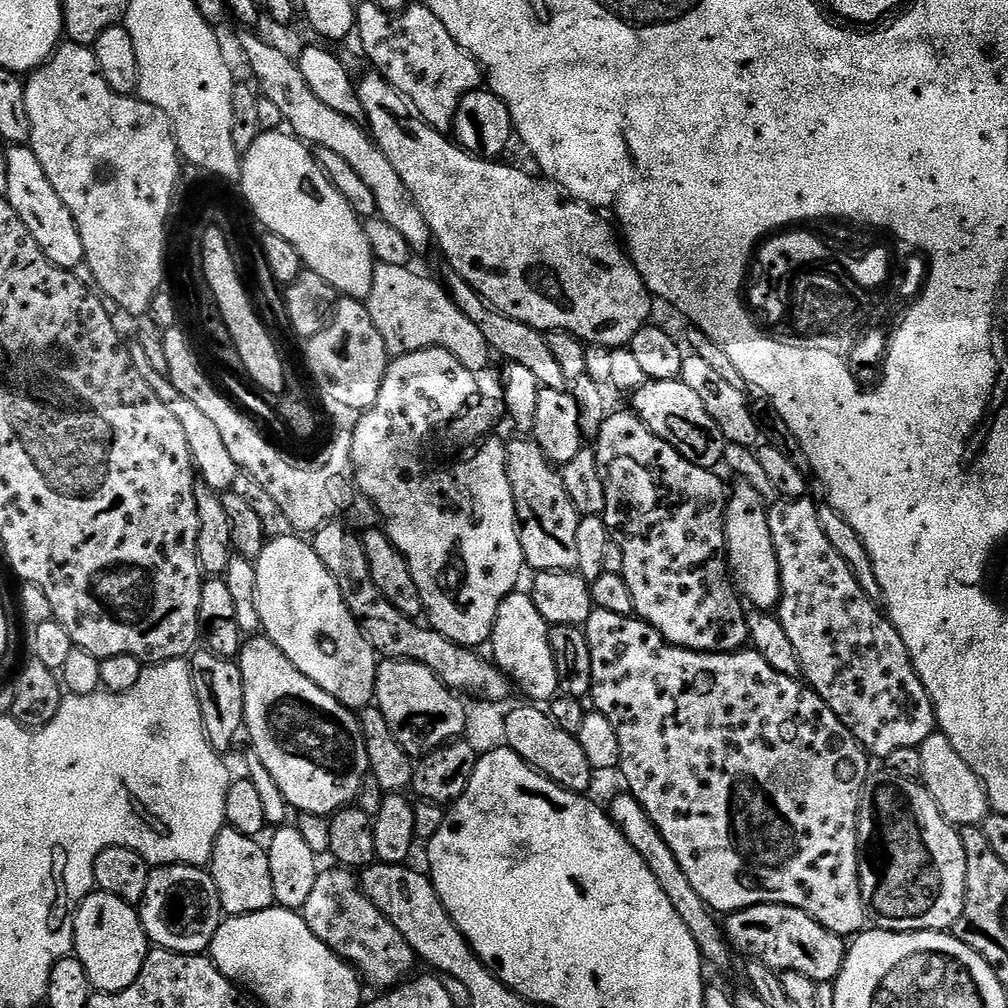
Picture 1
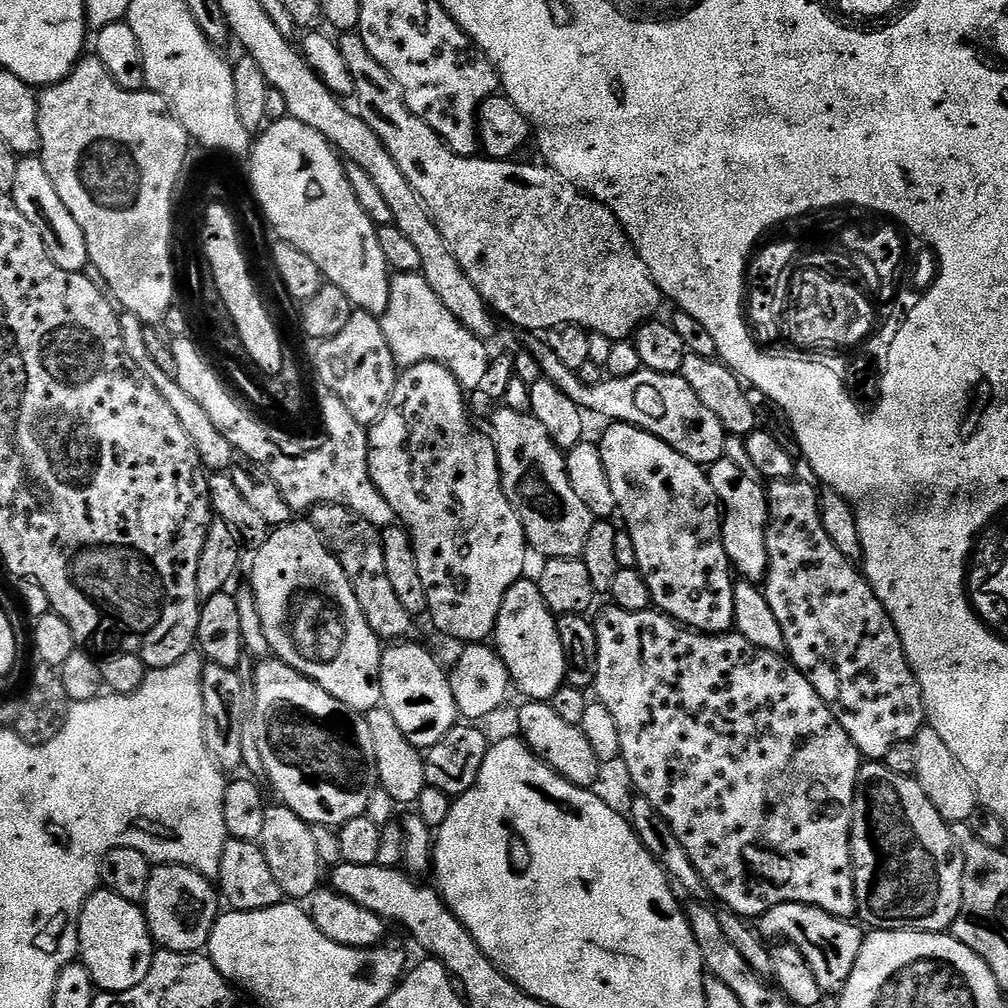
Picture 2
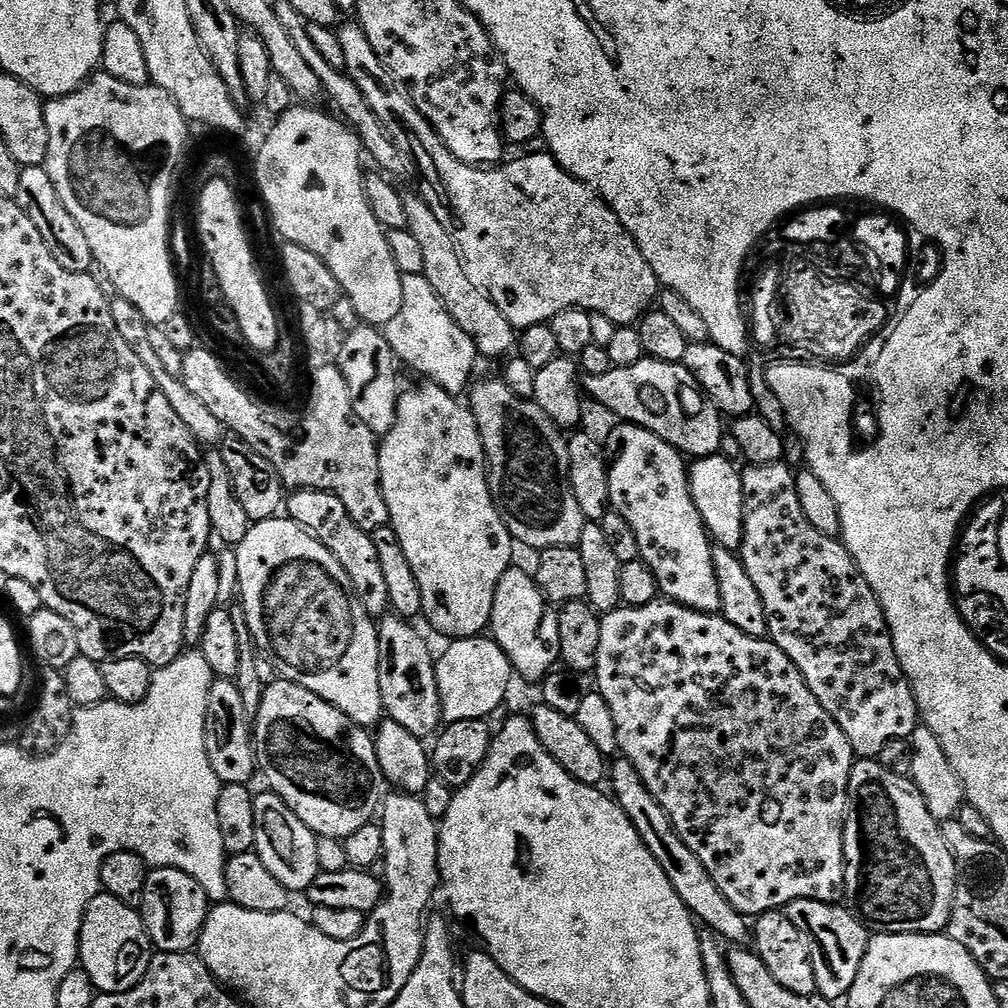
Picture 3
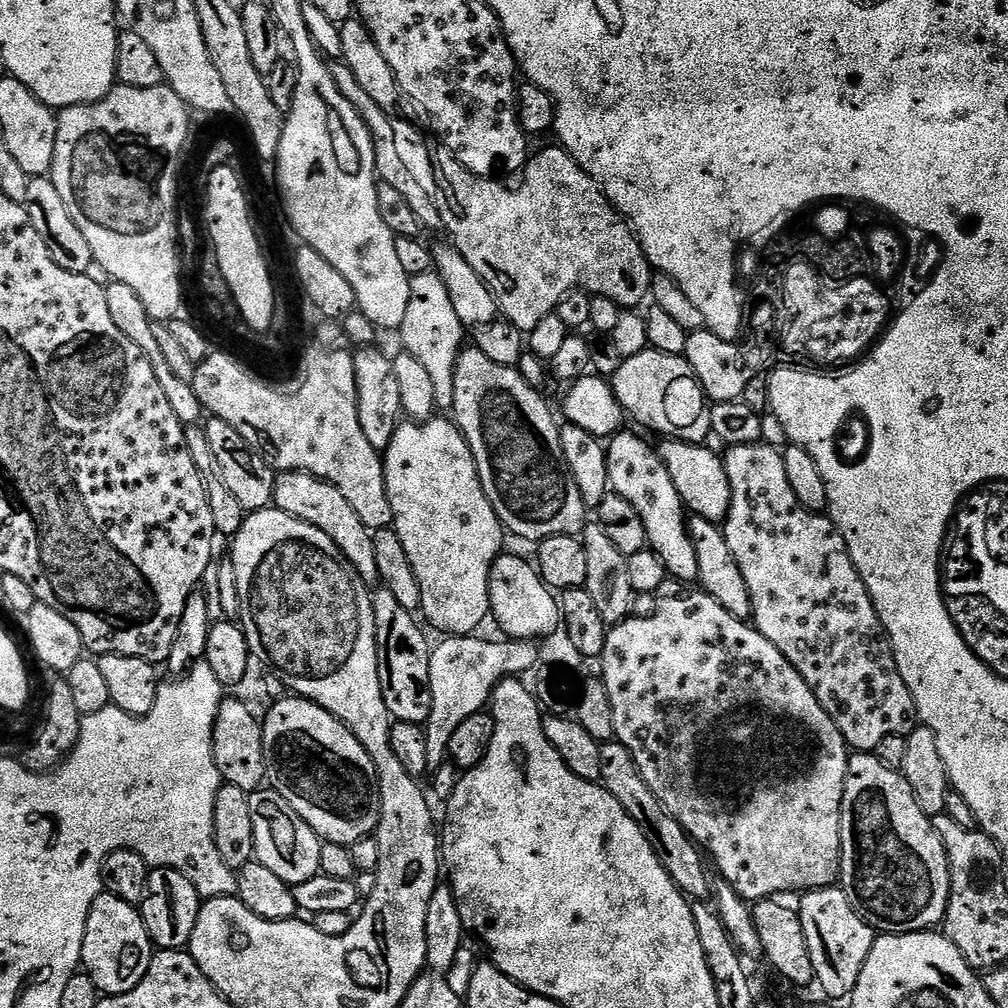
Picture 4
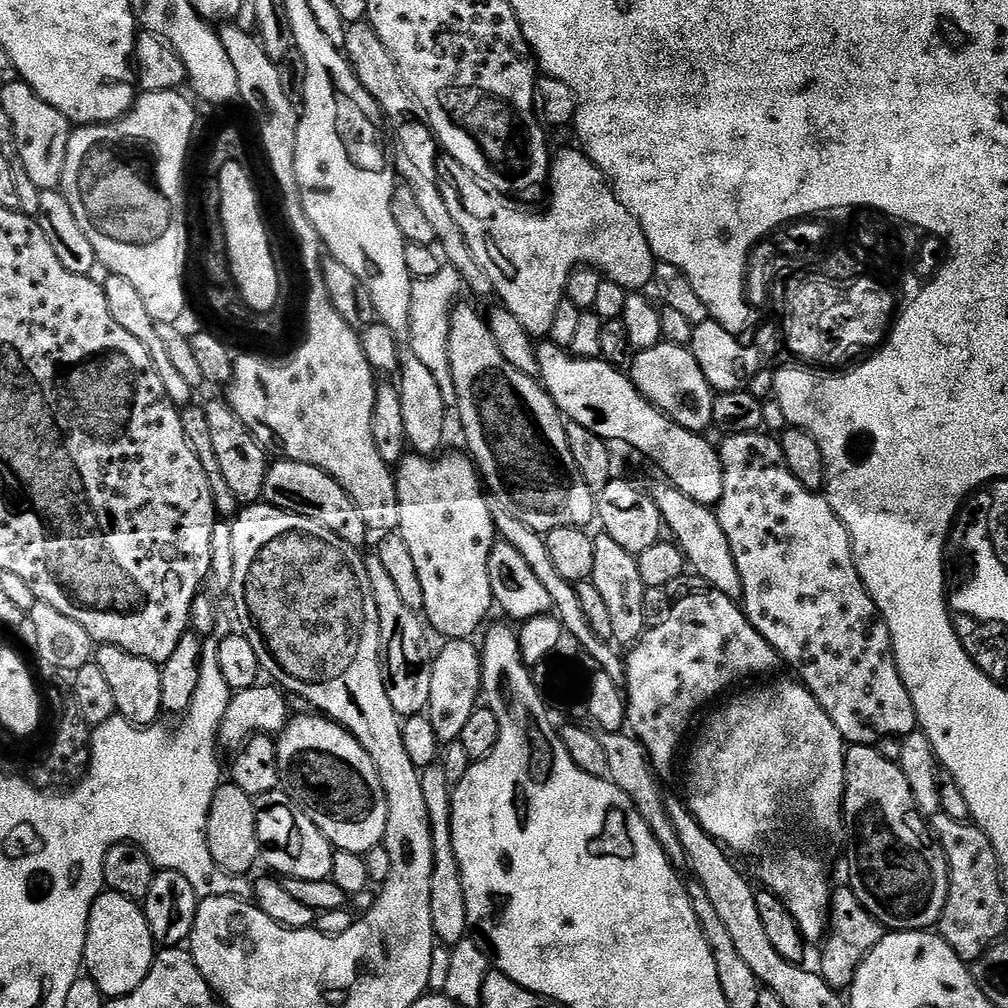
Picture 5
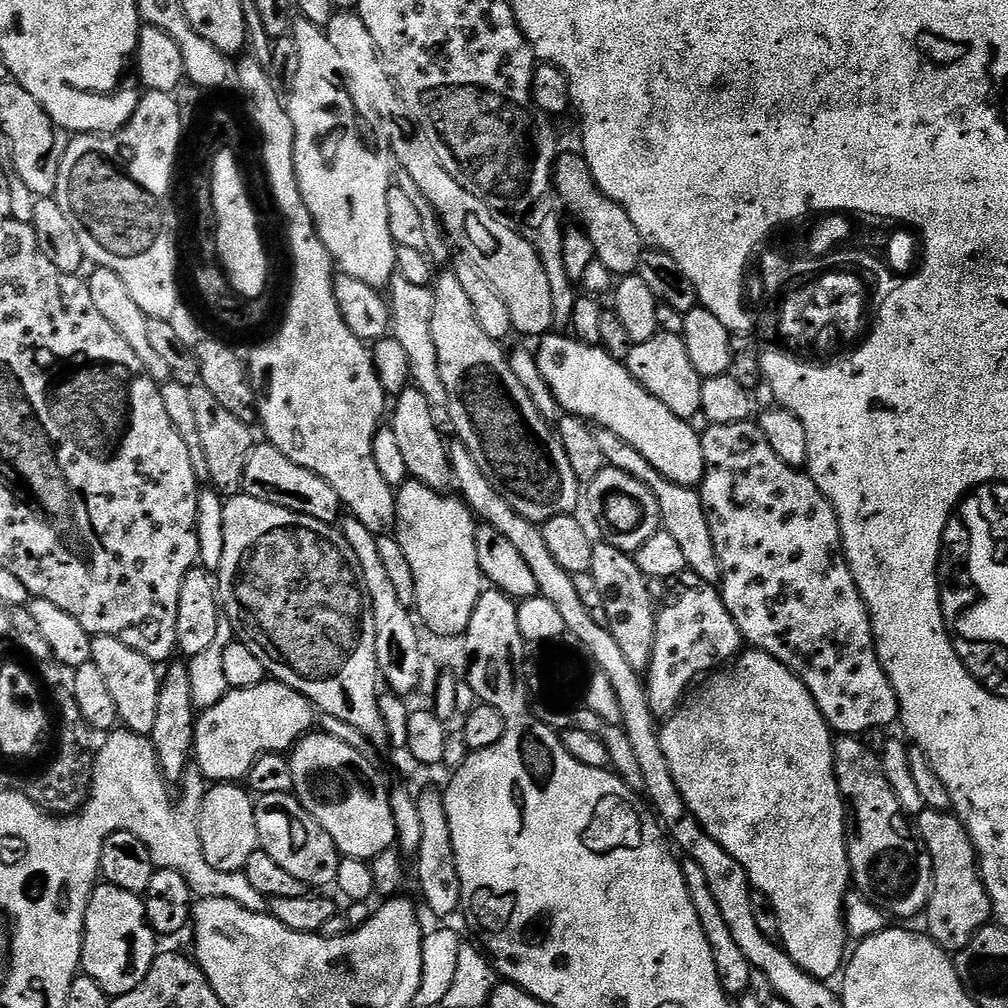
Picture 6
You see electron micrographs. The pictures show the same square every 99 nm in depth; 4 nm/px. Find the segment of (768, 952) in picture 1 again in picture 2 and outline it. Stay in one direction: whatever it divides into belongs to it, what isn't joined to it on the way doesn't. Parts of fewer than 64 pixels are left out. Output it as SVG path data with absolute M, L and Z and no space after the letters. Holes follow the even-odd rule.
M779 904L766 910L764 915L759 917L758 931L765 938L773 936L773 941L784 941L798 946L802 958L810 962L810 970L814 970L818 986L822 986L826 994L836 994L850 978L854 962L858 962L860 947L864 944L865 933L860 932L861 925L852 923L856 922L809 904Z

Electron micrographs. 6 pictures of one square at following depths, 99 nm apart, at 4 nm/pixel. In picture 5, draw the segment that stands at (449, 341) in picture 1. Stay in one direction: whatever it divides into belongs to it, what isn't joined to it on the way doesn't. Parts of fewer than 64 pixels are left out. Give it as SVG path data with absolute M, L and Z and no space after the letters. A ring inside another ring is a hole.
M442 266L433 276L417 279L412 285L412 309L410 310L410 333L412 344L410 350L434 374L434 382L438 382L438 390L442 390L445 405L456 403L456 391L452 381L452 371L448 368L448 322L450 313L457 303L462 281L460 272L451 266Z

